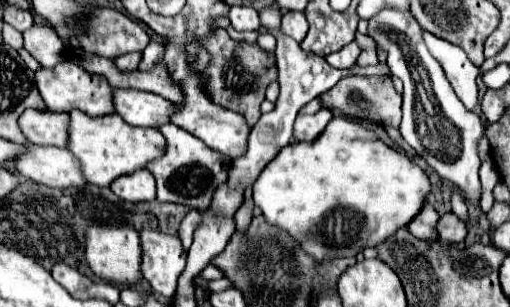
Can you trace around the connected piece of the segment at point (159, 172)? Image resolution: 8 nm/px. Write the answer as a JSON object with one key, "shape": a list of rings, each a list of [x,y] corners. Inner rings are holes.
{"shape":[[[174,124],[160,126],[160,132],[166,138],[166,152],[160,158],[150,160],[146,164],[146,170],[150,170],[156,178],[156,186],[158,186],[156,198],[160,202],[184,204],[184,206],[198,208],[198,210],[208,208],[216,188],[220,184],[224,184],[228,178],[226,172],[230,166],[230,158],[226,158],[220,152],[214,152],[206,144],[202,144],[196,136],[192,136],[190,132],[186,132]],[[220,164],[222,164],[222,168],[220,168]]]}

